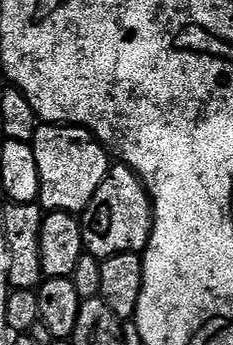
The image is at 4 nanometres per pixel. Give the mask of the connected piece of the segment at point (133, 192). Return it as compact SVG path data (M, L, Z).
M112 163L110 170L107 171L105 182L101 182L101 186L97 186L97 194L93 194L93 202L89 202L89 206L81 214L84 249L90 255L100 258L126 252L142 254L147 248L154 221L155 209L151 206L151 195L148 194L143 179L127 164Z

